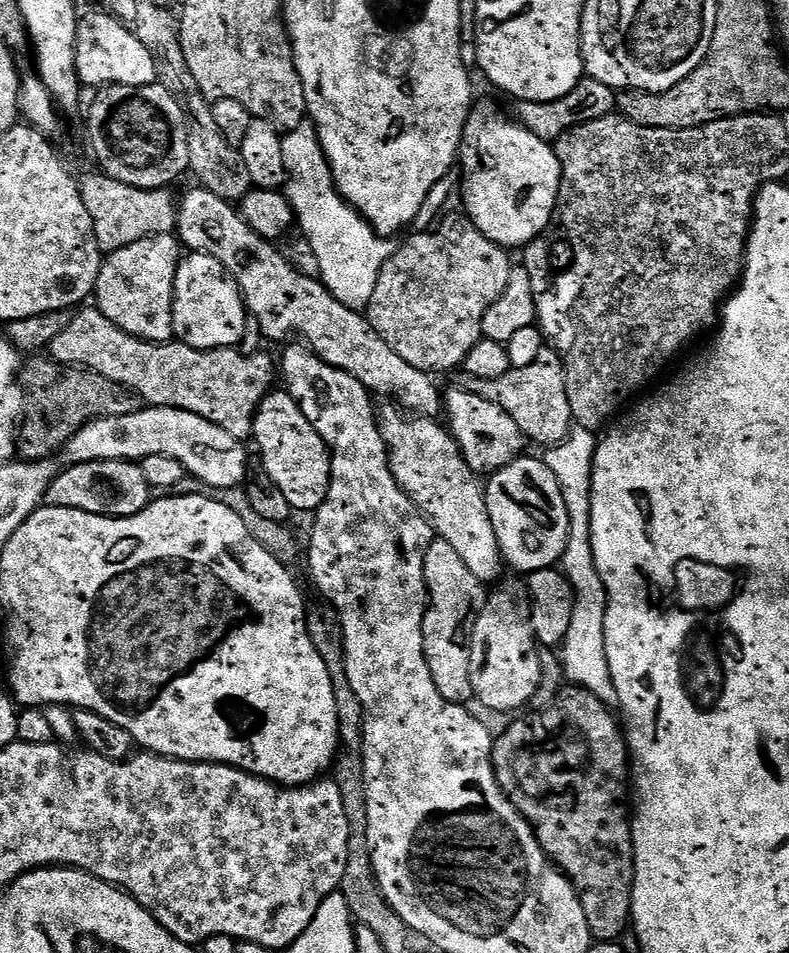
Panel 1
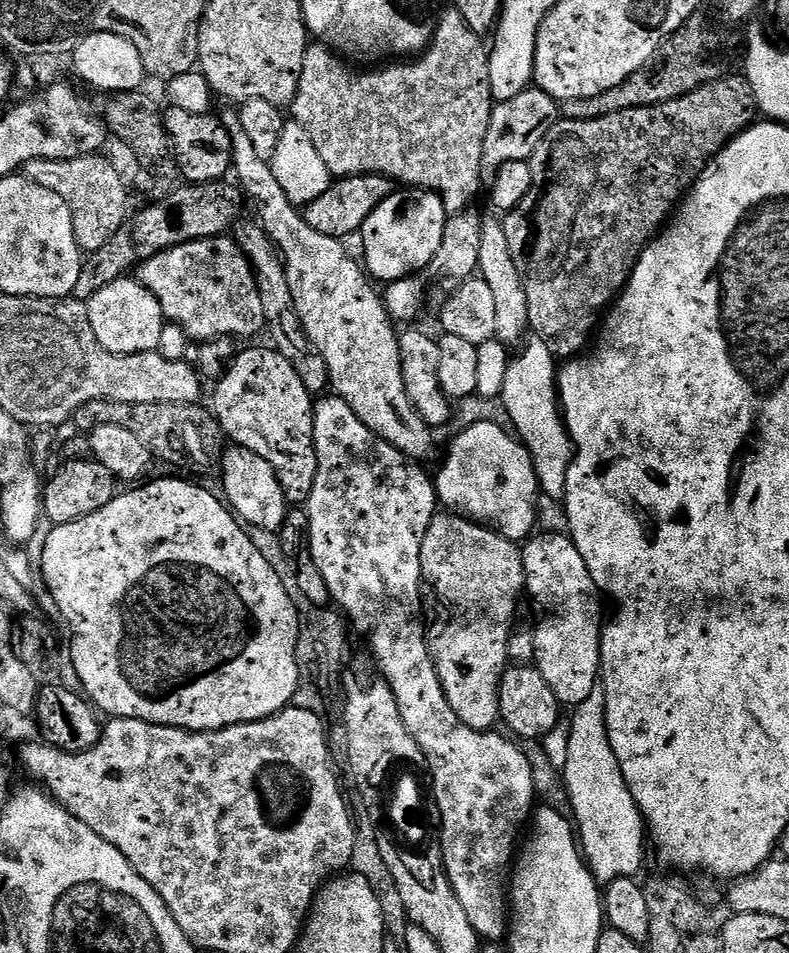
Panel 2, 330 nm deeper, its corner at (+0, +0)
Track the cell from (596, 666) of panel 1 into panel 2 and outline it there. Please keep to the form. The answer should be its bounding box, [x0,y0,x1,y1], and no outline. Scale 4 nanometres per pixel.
[562,686,646,883]

